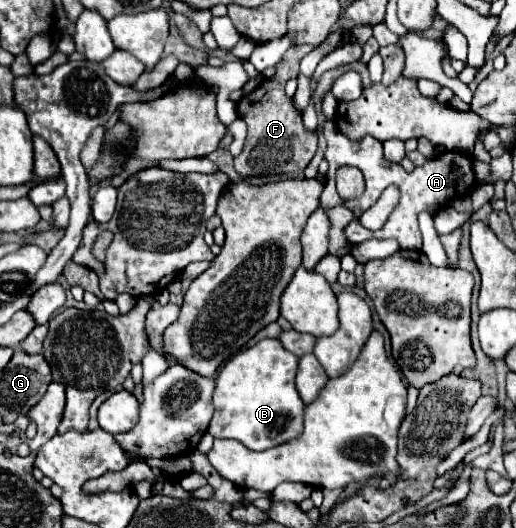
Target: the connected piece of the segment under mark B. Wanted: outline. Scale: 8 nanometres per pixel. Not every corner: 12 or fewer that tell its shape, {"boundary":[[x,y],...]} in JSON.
{"boundary":[[278,339],[216,377],[214,439],[254,451],[302,433],[298,357]]}

